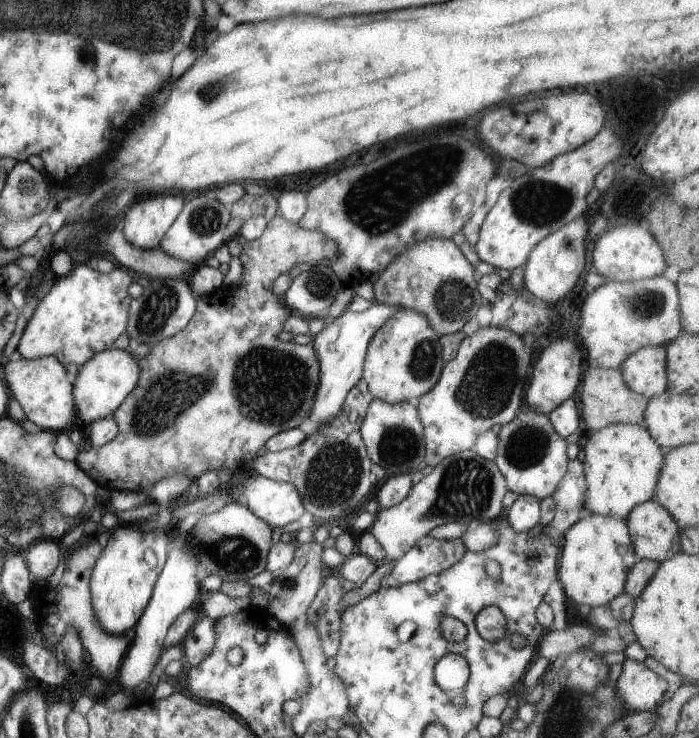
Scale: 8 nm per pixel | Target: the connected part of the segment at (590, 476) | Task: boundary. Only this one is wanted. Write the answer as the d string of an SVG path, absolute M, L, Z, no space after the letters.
M614 423L591 432L584 446L585 461L583 469L587 489L584 499L584 507L590 512L607 517L625 519L628 513L637 505L654 498L655 488L659 479L661 466L664 462L665 450L649 435L642 425L632 423Z

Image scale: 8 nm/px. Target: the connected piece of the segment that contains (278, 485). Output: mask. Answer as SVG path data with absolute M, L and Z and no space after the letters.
M262 475L244 476L246 508L267 522L272 529L298 520L305 512L300 493L293 484Z

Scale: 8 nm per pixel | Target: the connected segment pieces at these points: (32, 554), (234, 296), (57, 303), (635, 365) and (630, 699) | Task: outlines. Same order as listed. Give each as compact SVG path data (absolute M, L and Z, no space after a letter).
M50 539L36 541L26 550L26 570L35 578L48 578L60 562L63 551L59 542Z
M280 212L268 221L266 230L262 236L246 243L241 248L239 259L242 265L241 281L235 289L220 287L216 292L197 297L197 309L192 320L186 325L184 330L177 332L170 338L165 338L152 346L147 355L138 360L140 376L136 388L132 390L120 403L120 406L113 412L113 417L117 422L119 431L114 440L107 442L101 447L90 447L90 450L80 450L75 463L86 473L94 482L97 482L102 491L125 490L142 492L150 490L152 485L162 478L173 474L188 474L190 478L197 479L206 471L219 472L222 469L231 468L234 470L234 463L240 460L249 459L253 454L260 450L264 443L279 432L297 427L311 413L313 402L315 401L316 391L318 391L320 365L317 354L312 344L299 345L295 342L285 342L278 338L281 333L284 319L291 315L290 310L284 306L281 296L274 294L272 284L274 280L289 272L298 263L311 261L316 263L319 259L331 261L339 255L337 244L331 239L327 239L320 231L311 231L302 228L298 223L286 220Z
M79 265L72 274L61 276L51 290L39 302L32 317L24 328L17 350L27 359L55 356L65 367L72 363L81 367L89 358L112 344L126 330L130 301L128 286L135 281L135 275L125 267L116 266L109 273L102 274L86 265Z
M647 346L631 354L621 364L625 384L648 400L667 391L667 350Z
M626 658L622 663L622 672L615 681L615 696L626 713L653 710L664 702L668 683L643 662Z

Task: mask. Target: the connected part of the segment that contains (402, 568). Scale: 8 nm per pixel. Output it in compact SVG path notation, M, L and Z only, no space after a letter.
M430 535L420 538L391 571L393 584L415 583L428 575L437 575L455 565L467 548L462 539L438 540Z

